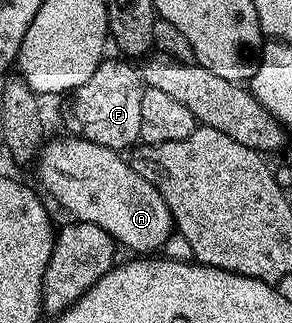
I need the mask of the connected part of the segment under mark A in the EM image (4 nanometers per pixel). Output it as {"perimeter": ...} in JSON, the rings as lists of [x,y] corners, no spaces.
{"perimeter":[[[66,137],[60,143],[44,142],[38,156],[39,167],[38,186],[44,192],[48,191],[65,210],[68,216],[74,217],[80,223],[96,223],[101,225],[115,239],[116,244],[125,246],[131,253],[155,253],[158,249],[166,248],[168,239],[173,234],[171,210],[165,205],[165,197],[141,173],[137,173],[130,162],[123,160],[124,156],[118,151],[105,145],[97,145],[88,139]]]}

